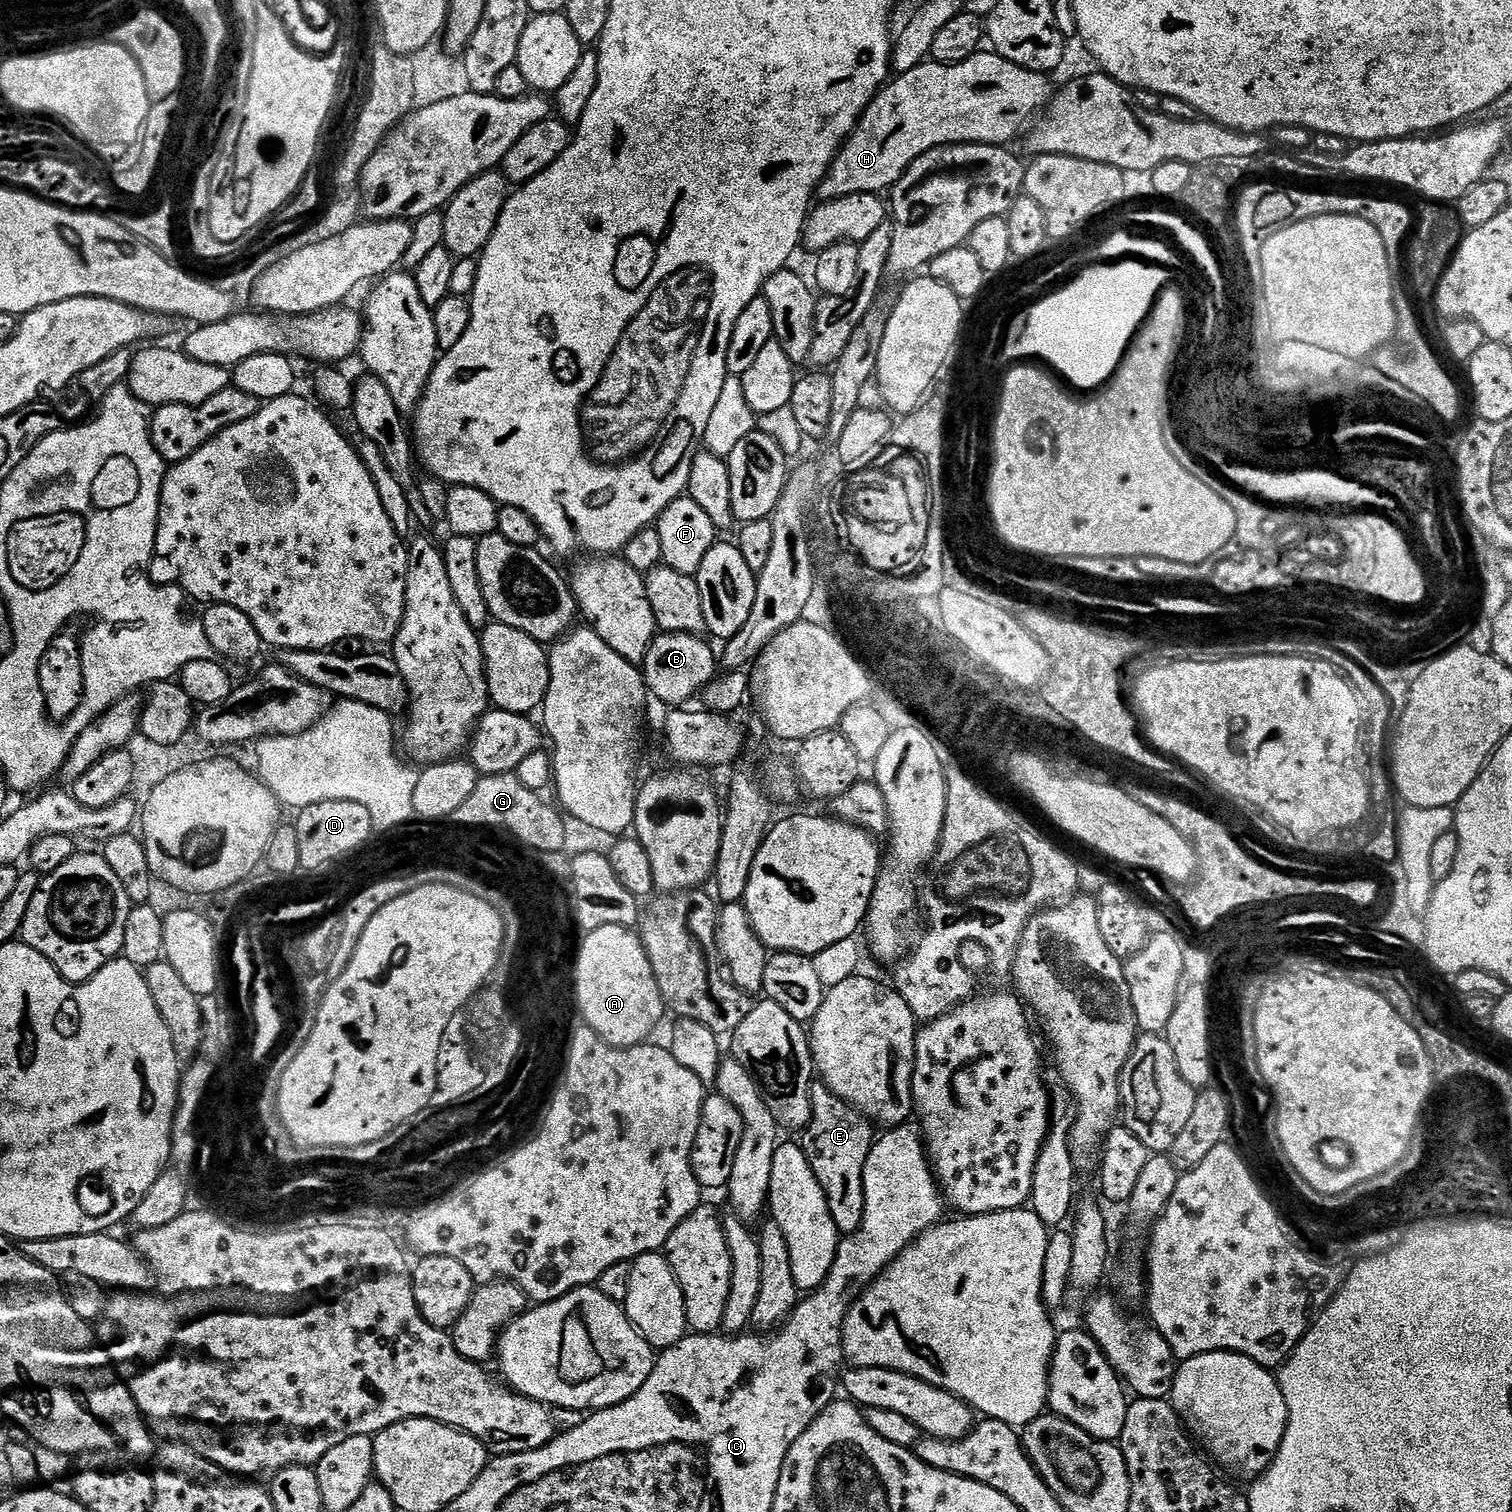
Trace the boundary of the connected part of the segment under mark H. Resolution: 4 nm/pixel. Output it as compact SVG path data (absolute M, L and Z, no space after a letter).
M995 50L978 51L957 64L925 62L914 66L914 70L899 73L885 83L868 103L867 110L860 115L856 128L840 147L840 152L820 183L819 199L837 200L863 192L887 193L919 156L947 144L1011 145L1011 140L1016 135L1019 137L1047 105L1050 99L1048 80L1045 73L1026 70L1002 58Z

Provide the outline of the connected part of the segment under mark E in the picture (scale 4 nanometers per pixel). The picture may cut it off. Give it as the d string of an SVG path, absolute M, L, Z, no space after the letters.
M823 1082L813 1083L811 1091L812 1117L808 1127L802 1132L802 1137L804 1137L802 1147L810 1162L810 1170L814 1170L814 1174L826 1194L826 1202L830 1206L834 1226L840 1231L841 1237L845 1237L858 1231L862 1226L862 1218L864 1217L864 1167L874 1143L874 1135L872 1136L874 1128L867 1116L863 1116L852 1105L834 1095Z

